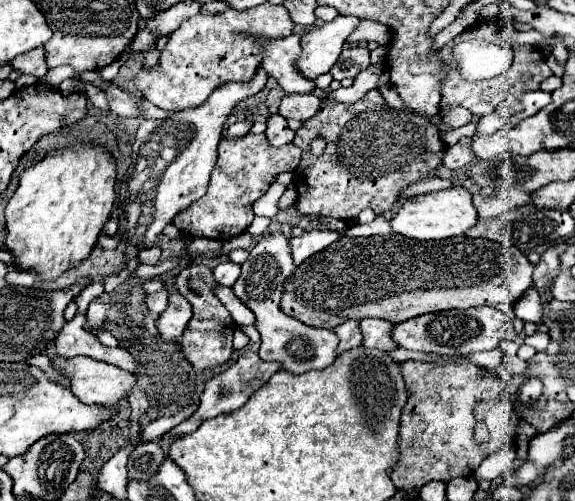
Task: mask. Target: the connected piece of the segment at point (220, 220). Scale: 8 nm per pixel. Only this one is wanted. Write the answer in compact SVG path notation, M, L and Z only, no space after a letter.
M244 135L238 139L222 139L218 145L218 161L212 169L212 185L208 185L208 193L192 203L188 209L180 211L174 217L174 225L188 237L208 237L228 241L244 233L252 219L252 201L262 197L276 175L288 171L294 173L300 165L302 151L294 145L272 147L266 135Z

